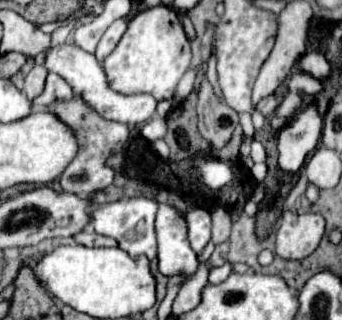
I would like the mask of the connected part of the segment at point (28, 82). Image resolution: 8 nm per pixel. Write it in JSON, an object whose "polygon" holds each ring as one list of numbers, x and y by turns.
{"polygon":[[34,65,32,71,26,75,24,79,24,91,28,95,28,99,36,99,42,91,44,91,44,81,46,81,46,69,44,65]]}

